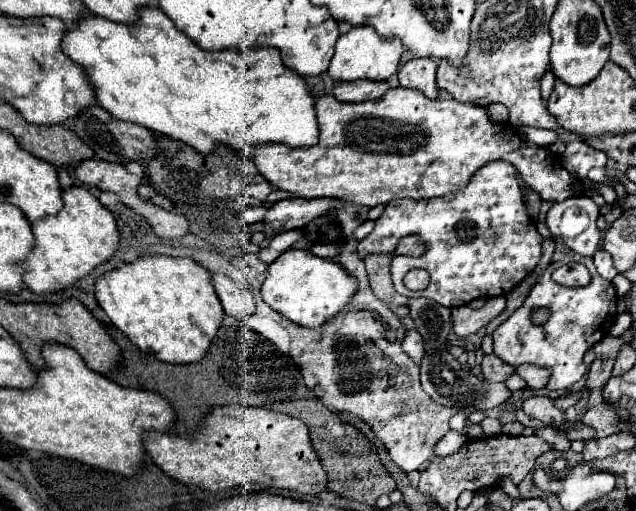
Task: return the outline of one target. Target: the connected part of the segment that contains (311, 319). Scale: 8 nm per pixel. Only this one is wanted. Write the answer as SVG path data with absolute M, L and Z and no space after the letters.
M288 249L268 267L262 285L262 299L282 317L302 327L318 327L328 321L348 299L356 293L356 279L352 279L336 261L312 255L306 249Z

